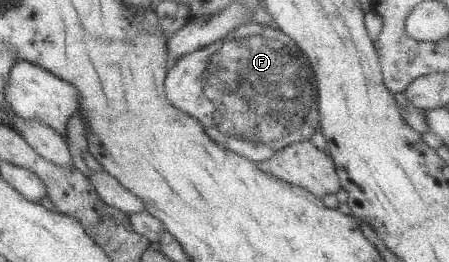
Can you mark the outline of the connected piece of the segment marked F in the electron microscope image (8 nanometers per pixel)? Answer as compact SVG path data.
M246 23L223 40L193 51L168 69L164 81L167 99L178 110L197 118L209 139L254 162L265 161L277 150L311 140L320 129L318 83L300 47L279 29Z

